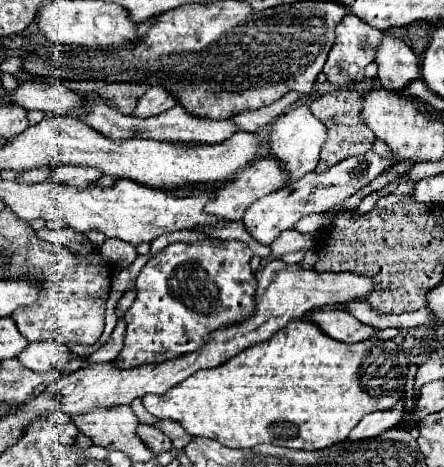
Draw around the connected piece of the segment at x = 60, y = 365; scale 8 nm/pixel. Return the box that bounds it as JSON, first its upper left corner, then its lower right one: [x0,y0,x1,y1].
[16,340,72,372]

